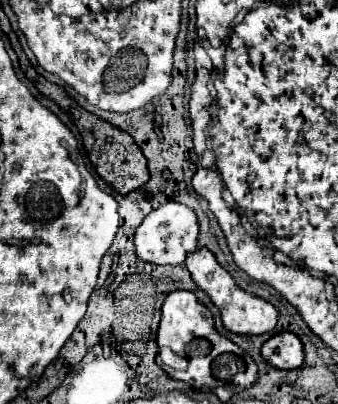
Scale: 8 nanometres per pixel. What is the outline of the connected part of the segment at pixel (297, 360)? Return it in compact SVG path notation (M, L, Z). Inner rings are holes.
M293 332L273 334L261 348L265 360L281 370L295 370L303 364L305 352L301 340Z

